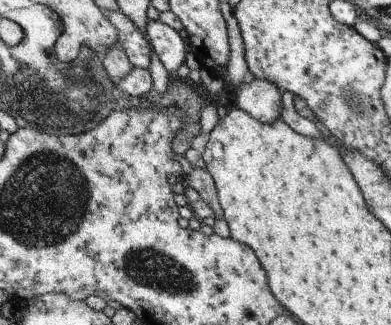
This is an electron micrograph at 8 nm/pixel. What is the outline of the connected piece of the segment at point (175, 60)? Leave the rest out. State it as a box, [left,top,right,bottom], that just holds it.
[146,19,186,76]

